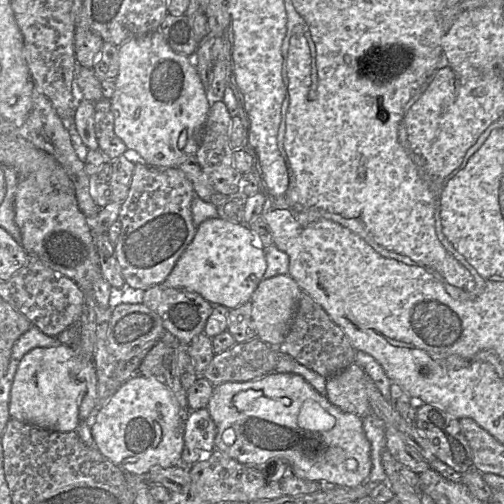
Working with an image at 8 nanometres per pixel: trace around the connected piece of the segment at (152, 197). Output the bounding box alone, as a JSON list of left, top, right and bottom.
[114,161,195,290]

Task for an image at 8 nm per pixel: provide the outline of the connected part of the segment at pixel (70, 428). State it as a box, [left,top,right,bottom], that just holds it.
[11,345,85,432]

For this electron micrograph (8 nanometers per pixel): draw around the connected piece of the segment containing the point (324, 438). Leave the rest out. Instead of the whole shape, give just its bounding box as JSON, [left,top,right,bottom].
[206,372,372,487]

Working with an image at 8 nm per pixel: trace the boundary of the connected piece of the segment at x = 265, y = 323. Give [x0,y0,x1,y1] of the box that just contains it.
[250,274,301,347]

